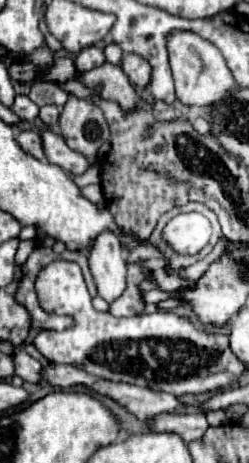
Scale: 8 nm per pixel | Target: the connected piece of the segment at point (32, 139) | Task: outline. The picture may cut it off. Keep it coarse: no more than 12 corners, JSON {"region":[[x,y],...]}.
{"region":[[34,130],[16,136],[24,152],[44,158],[42,138]]}

